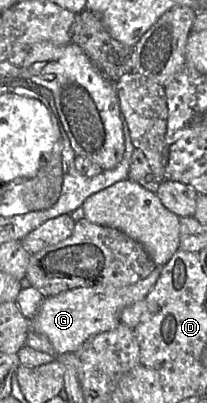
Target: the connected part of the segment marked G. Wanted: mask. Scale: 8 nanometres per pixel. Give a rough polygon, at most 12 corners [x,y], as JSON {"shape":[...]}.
{"shape":[[162,266],[128,286],[46,297],[30,328],[56,354],[115,329],[145,299]]}

